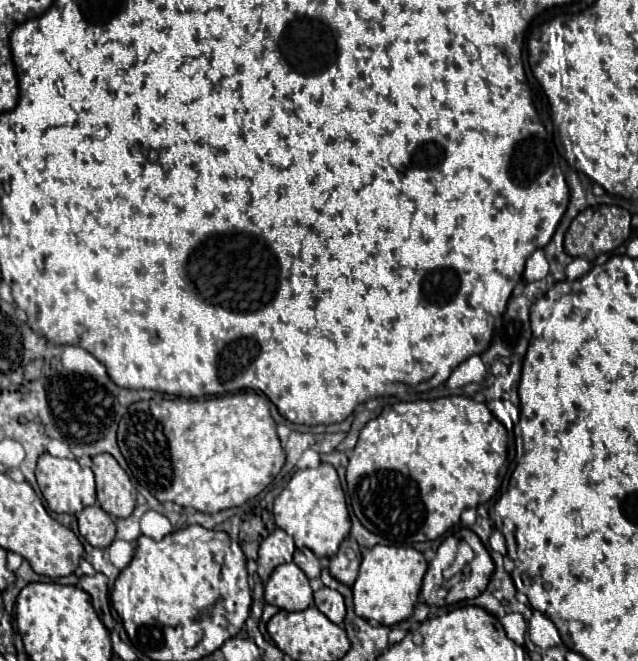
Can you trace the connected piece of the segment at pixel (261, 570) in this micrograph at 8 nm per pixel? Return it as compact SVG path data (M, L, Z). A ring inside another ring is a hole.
M274 529L262 543L260 543L260 551L258 551L258 575L262 581L266 581L270 577L270 573L280 565L280 563L288 563L292 561L292 553L294 553L294 541L288 533L284 533L282 529Z

